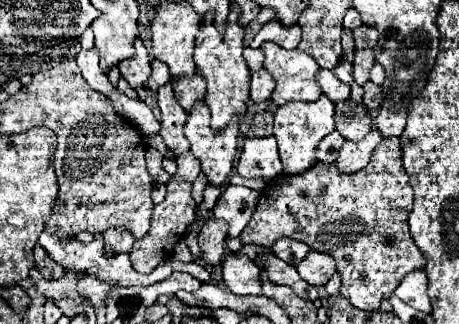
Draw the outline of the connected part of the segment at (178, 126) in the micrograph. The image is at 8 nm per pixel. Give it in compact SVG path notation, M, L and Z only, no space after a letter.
M171 82L163 84L157 90L157 100L159 100L159 110L161 110L161 138L171 148L175 156L181 156L189 152L189 142L183 134L185 122L187 122L187 112L177 104L173 96Z

